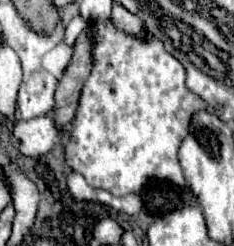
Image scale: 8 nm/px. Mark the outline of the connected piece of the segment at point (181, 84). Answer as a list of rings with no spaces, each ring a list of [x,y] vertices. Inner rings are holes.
[[[111,19],[89,21],[89,29],[93,37],[93,69],[81,89],[81,99],[75,113],[75,127],[71,131],[69,143],[65,145],[67,167],[81,173],[91,187],[105,189],[115,197],[141,193],[149,179],[165,179],[179,187],[185,187],[187,181],[177,159],[181,141],[187,137],[189,123],[195,113],[217,111],[211,109],[205,99],[195,97],[195,93],[187,89],[185,67],[171,53],[165,51],[161,39],[139,39],[117,29]]]

